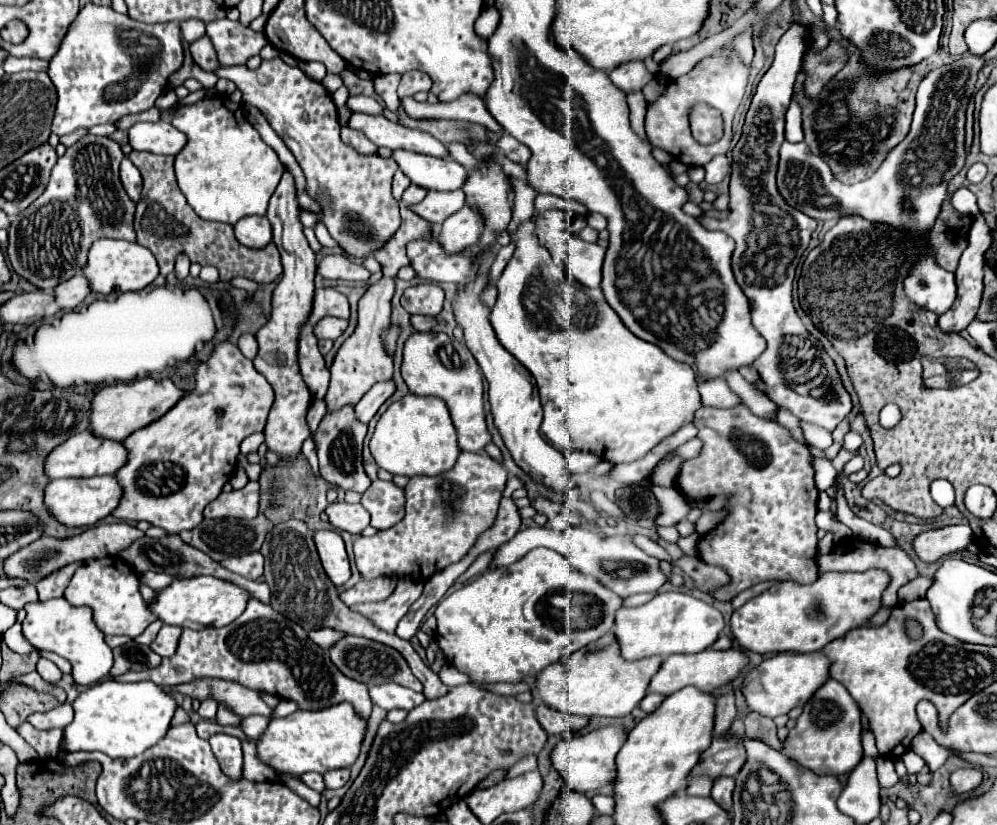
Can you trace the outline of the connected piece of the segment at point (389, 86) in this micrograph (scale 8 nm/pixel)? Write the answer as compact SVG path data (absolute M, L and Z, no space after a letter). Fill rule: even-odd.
M393 73L393 75L383 75L383 77L381 77L381 75L373 77L377 95L385 101L385 105L387 105L391 111L397 111L397 107L399 107L399 97L397 97L399 79L401 79L401 75L397 75L397 73Z

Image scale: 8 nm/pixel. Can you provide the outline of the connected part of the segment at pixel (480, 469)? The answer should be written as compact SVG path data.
M461 453L455 467L447 473L441 473L437 477L411 477L409 483L405 485L405 517L393 525L391 529L385 529L385 531L377 531L373 537L359 537L353 545L353 551L355 551L355 563L357 563L357 569L361 573L361 579L365 581L371 581L371 579L377 579L377 577L395 577L395 579L411 579L411 581L417 581L417 583L427 583L431 575L435 575L437 571L445 569L449 563L457 563L461 561L461 557L475 545L477 537L487 529L487 527L493 527L495 523L495 517L497 517L497 509L499 509L499 501L501 501L501 493L505 489L505 483L507 483L507 471L501 463L493 461L489 455L479 455L479 453Z

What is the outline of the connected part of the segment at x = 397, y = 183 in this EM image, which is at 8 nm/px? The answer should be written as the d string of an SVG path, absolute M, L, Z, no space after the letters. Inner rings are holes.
M397 171L397 173L395 173L395 177L393 177L393 197L399 201L399 199L401 199L401 193L403 193L409 185L411 185L409 177L407 177L405 173Z

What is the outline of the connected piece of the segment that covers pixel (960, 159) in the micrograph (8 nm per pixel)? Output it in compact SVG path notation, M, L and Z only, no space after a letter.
M967 55L933 69L919 85L909 135L887 153L871 179L857 185L839 183L829 171L829 165L813 155L805 143L783 143L779 151L777 189L785 203L819 221L857 213L873 223L887 223L901 231L929 231L947 197L947 183L965 163L965 109L975 91L981 67L981 57Z

